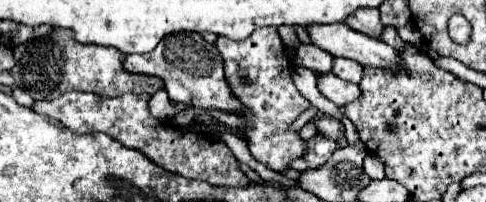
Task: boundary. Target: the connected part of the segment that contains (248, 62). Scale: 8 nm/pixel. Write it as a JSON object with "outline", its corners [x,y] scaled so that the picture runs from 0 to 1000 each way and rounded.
{"outline":[[[560,134],[527,144],[527,163],[519,163],[519,183],[502,203],[449,183],[444,233],[461,282],[465,401],[477,460],[502,510],[502,579],[523,619],[519,639],[502,629],[514,767],[551,837],[580,856],[597,827],[597,797],[626,767],[626,698],[613,678],[613,658],[597,649],[593,629],[617,559],[638,530],[638,510],[617,470],[609,421],[601,411],[601,312],[580,252],[584,223],[572,153]]]}

